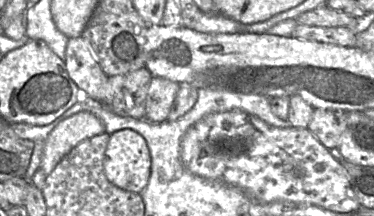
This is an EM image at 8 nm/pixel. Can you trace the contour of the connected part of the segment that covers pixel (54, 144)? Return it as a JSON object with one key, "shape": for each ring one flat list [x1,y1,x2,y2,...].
{"shape":[[80,111,61,121,44,142,40,168,50,174,58,162,84,139,105,132,103,122,94,114]]}

